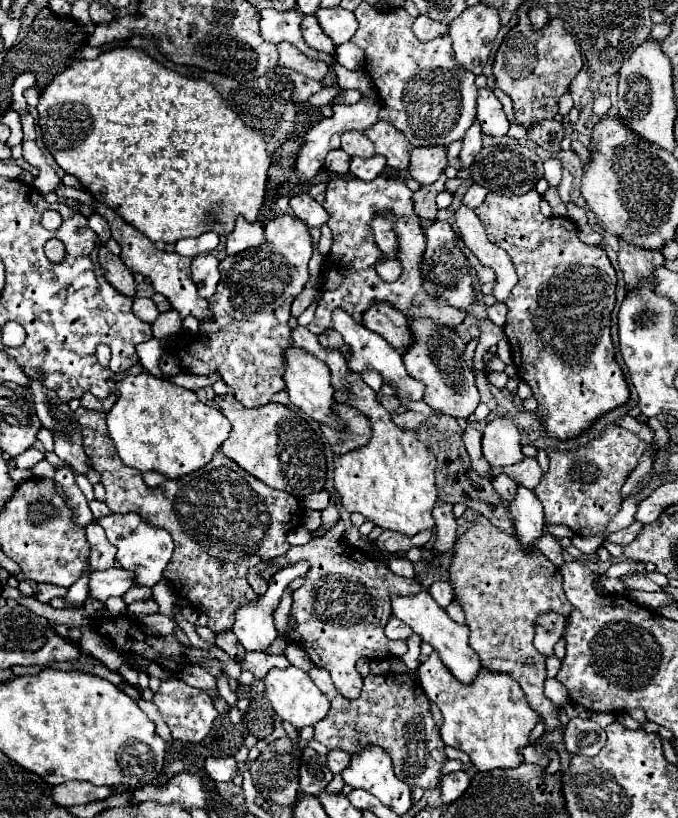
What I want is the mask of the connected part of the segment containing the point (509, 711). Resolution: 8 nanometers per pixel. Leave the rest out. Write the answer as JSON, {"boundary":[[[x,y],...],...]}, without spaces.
{"boundary":[[[432,653],[416,673],[424,693],[442,713],[440,737],[444,745],[468,753],[476,771],[514,769],[524,761],[522,751],[528,745],[530,731],[538,723],[538,715],[528,707],[520,685],[510,675],[480,669],[472,685],[462,685],[448,675],[450,671],[444,667],[440,657],[436,657],[436,653]]]}

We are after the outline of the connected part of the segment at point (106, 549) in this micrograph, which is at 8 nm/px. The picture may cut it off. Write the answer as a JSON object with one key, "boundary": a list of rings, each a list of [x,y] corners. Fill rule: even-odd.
{"boundary":[[[90,523],[86,529],[86,539],[90,543],[90,567],[110,569],[116,561],[116,547],[108,543],[104,529],[96,523]]]}

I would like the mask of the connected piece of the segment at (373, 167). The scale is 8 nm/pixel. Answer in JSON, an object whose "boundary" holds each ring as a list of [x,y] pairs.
{"boundary":[[[374,155],[370,159],[362,159],[362,157],[352,157],[350,159],[350,173],[356,175],[362,181],[372,181],[380,176],[387,166],[385,157],[382,155]]]}

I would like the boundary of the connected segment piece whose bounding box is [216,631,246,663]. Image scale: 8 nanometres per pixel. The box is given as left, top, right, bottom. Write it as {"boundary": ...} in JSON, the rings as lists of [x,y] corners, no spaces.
{"boundary":[[[224,631],[224,633],[218,633],[216,635],[216,647],[220,647],[222,651],[226,651],[234,661],[242,661],[244,659],[244,647],[240,647],[236,635],[232,631]]]}

